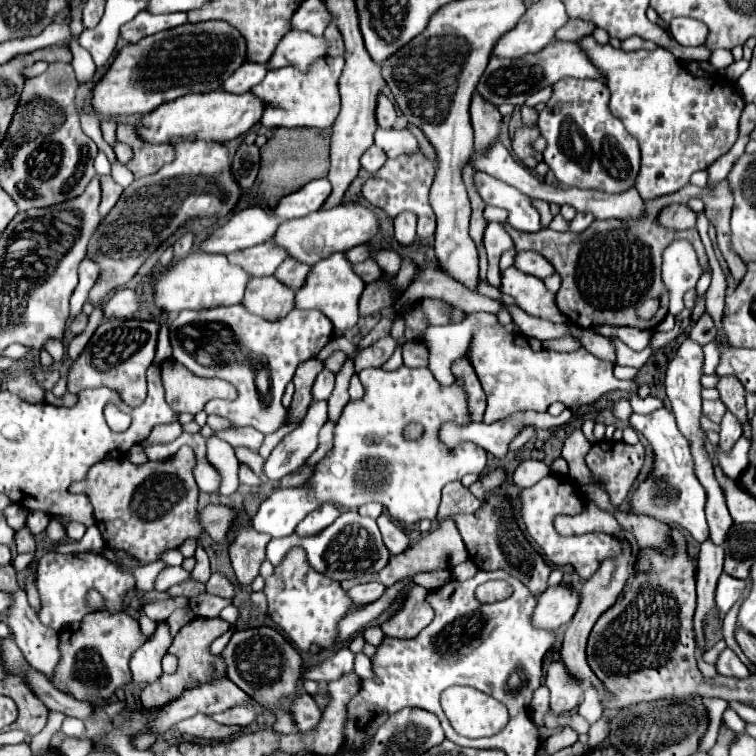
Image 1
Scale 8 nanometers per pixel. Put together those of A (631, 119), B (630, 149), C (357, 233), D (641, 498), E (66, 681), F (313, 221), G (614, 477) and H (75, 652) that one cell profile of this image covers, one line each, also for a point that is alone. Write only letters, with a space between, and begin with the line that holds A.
A
B
C F
D
E H
G

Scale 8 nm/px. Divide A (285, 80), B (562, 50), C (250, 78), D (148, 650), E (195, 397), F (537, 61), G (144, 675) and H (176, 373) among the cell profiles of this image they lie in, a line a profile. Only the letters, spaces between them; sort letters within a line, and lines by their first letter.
A
B F
C
D G
E H

